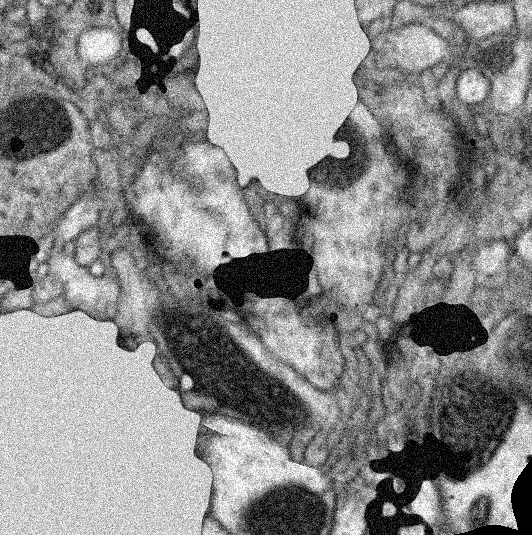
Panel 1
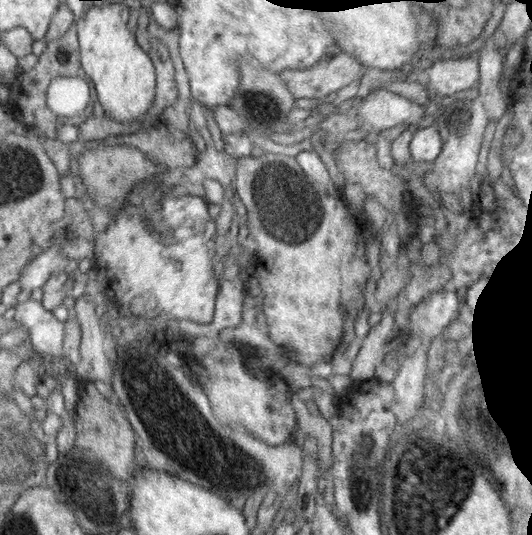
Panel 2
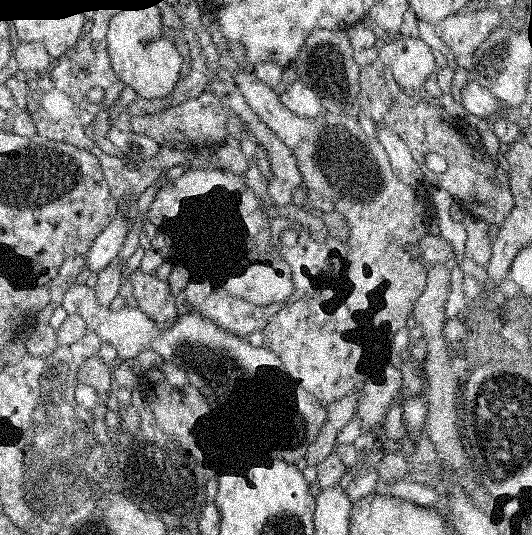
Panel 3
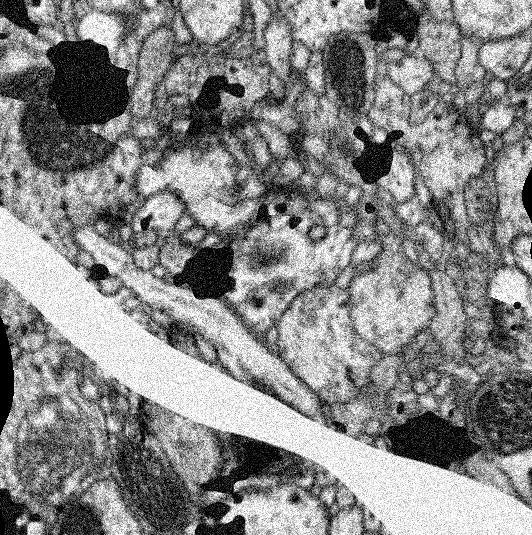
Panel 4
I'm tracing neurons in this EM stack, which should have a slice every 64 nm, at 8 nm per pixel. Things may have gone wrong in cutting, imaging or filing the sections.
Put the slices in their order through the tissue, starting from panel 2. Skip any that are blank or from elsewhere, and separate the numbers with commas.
2, 1, 3, 4

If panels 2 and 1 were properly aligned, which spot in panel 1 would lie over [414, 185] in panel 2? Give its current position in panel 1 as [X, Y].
[465, 128]

